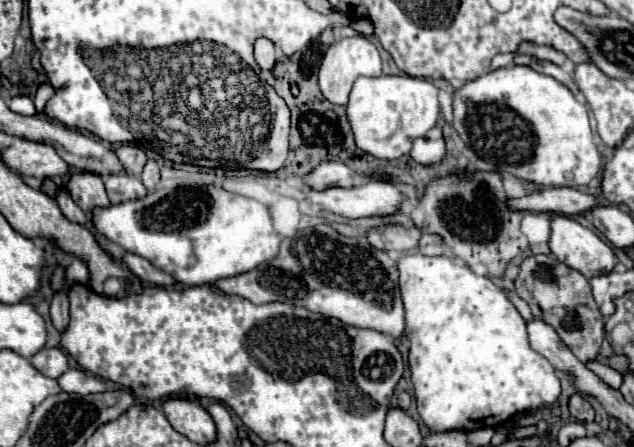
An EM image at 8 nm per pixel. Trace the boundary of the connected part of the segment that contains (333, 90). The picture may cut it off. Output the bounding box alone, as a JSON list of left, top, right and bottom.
[319,35,381,105]

